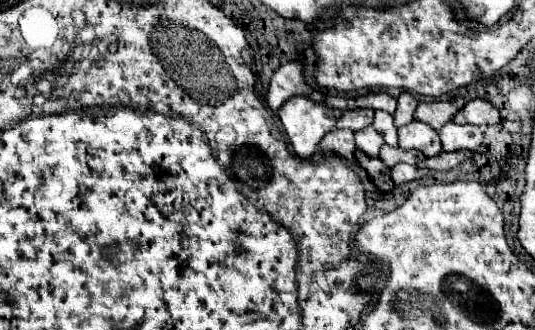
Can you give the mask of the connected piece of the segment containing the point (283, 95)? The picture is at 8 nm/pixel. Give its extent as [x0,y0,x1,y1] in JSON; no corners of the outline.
[266,62,312,110]

